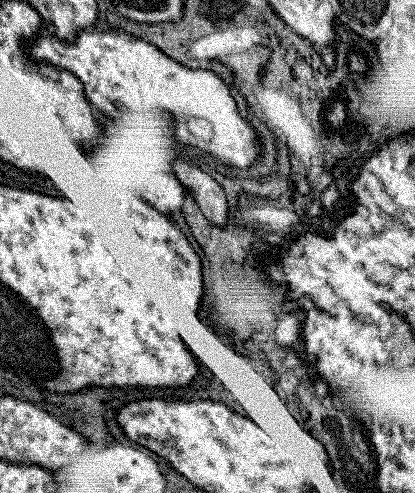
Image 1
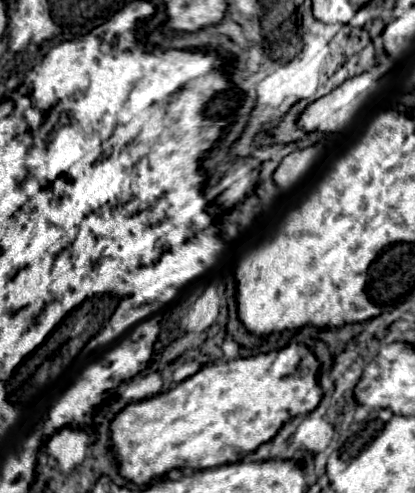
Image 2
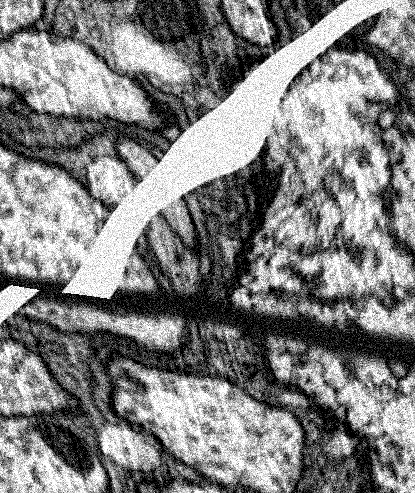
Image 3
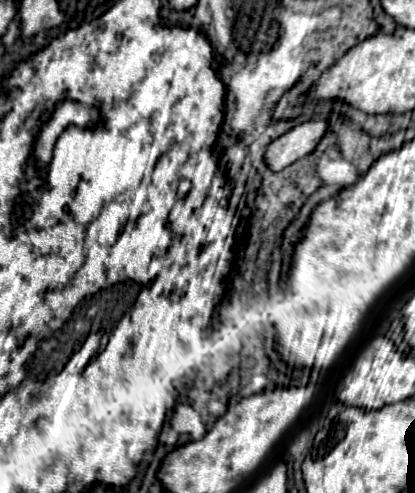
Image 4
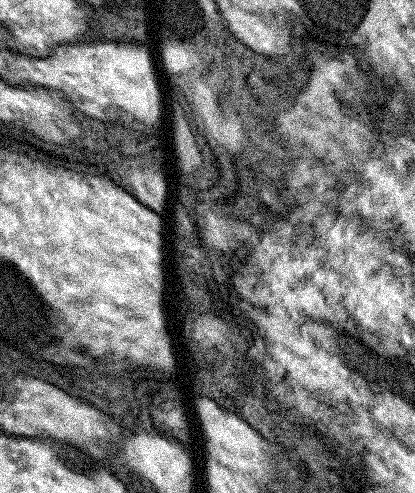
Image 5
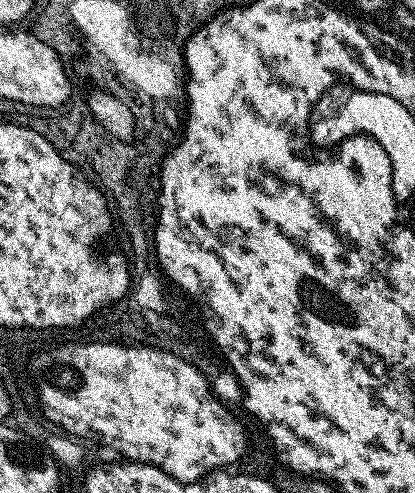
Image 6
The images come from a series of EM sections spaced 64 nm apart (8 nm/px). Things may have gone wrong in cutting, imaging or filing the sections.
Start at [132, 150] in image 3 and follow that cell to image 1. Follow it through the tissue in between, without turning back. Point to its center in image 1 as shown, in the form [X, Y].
[212, 200]

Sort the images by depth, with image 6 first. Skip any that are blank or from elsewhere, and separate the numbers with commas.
6, 4, 2, 3, 5, 1

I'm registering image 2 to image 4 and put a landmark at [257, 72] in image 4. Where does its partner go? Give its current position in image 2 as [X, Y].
[287, 80]

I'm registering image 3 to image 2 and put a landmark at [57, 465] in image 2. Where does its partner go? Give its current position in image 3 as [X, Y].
[345, 474]

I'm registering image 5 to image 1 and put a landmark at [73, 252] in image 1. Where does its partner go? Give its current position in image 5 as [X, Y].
[100, 238]

